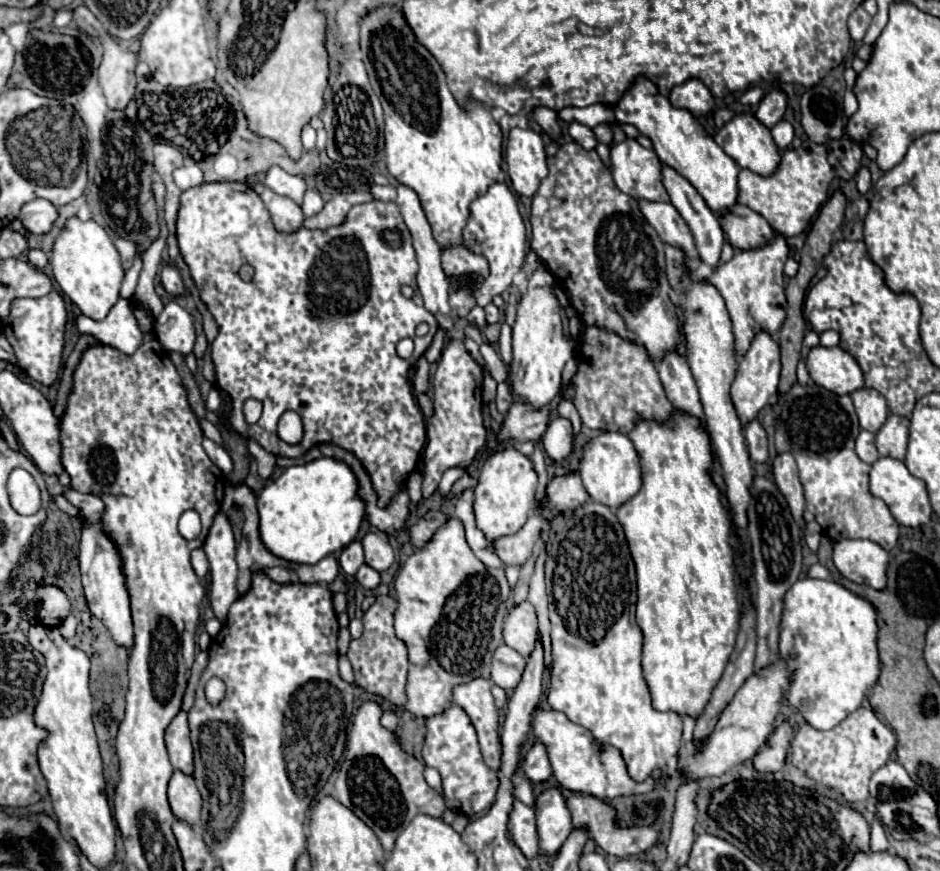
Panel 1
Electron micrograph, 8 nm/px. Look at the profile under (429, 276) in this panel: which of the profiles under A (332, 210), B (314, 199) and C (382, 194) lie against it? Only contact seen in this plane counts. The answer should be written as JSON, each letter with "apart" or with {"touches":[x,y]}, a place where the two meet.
{"A":"apart","B":"apart","C":{"touches":[396,192]}}

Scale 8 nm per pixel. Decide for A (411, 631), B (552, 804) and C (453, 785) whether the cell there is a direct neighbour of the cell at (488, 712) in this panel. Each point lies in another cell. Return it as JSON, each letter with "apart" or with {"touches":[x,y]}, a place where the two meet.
{"A":{"touches":[464,683]},"B":"apart","C":{"touches":[476,736]}}

